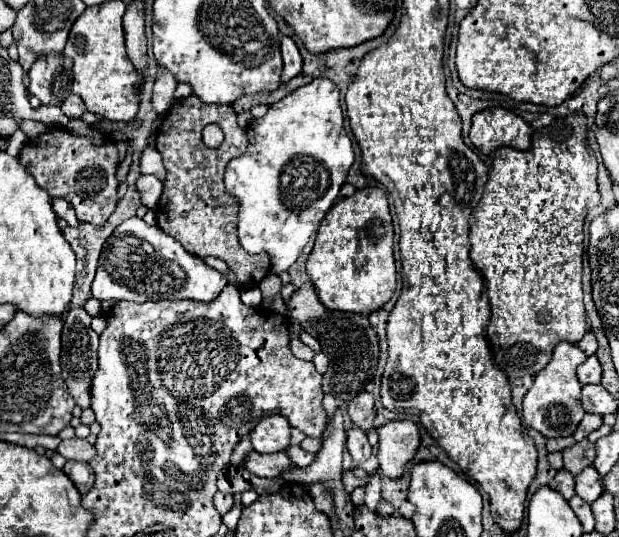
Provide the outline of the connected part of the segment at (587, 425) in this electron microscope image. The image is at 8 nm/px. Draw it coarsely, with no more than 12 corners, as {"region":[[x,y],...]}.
{"region":[[584,415],[574,439],[582,441],[602,425],[600,415]]}

